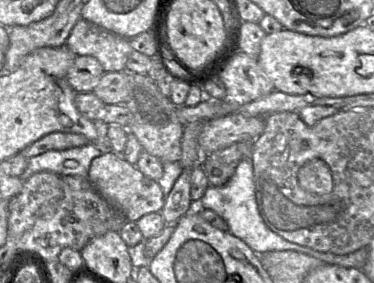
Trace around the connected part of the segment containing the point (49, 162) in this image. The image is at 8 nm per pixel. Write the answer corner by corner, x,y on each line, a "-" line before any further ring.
93,144
66,150
50,150
28,159
20,178
25,181
34,173
50,171
58,175
78,175
88,177
91,162
104,153

